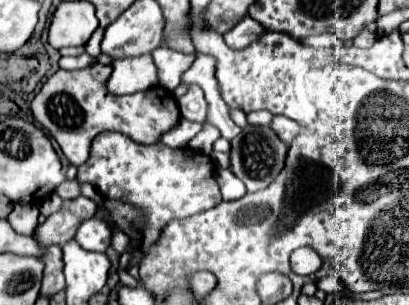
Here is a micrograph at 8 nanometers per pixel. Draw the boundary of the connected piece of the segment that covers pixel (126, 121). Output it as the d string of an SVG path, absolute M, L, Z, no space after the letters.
M94 64L74 72L58 70L42 84L38 94L30 102L30 110L36 122L50 132L68 162L74 166L80 166L88 160L94 136L104 130L126 134L140 144L156 144L180 120L176 100L172 98L174 94L166 88L154 86L140 94L114 96L104 90L104 82L108 80L108 76L110 66L104 64Z

